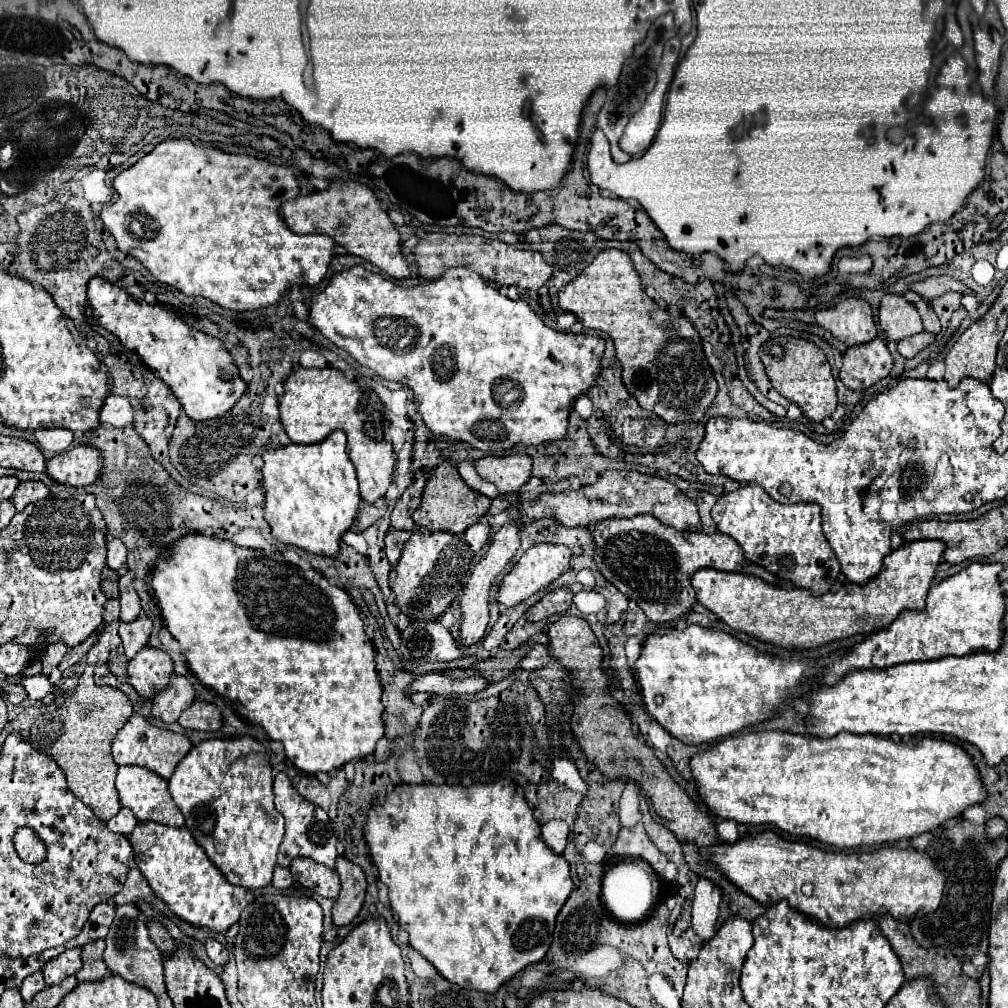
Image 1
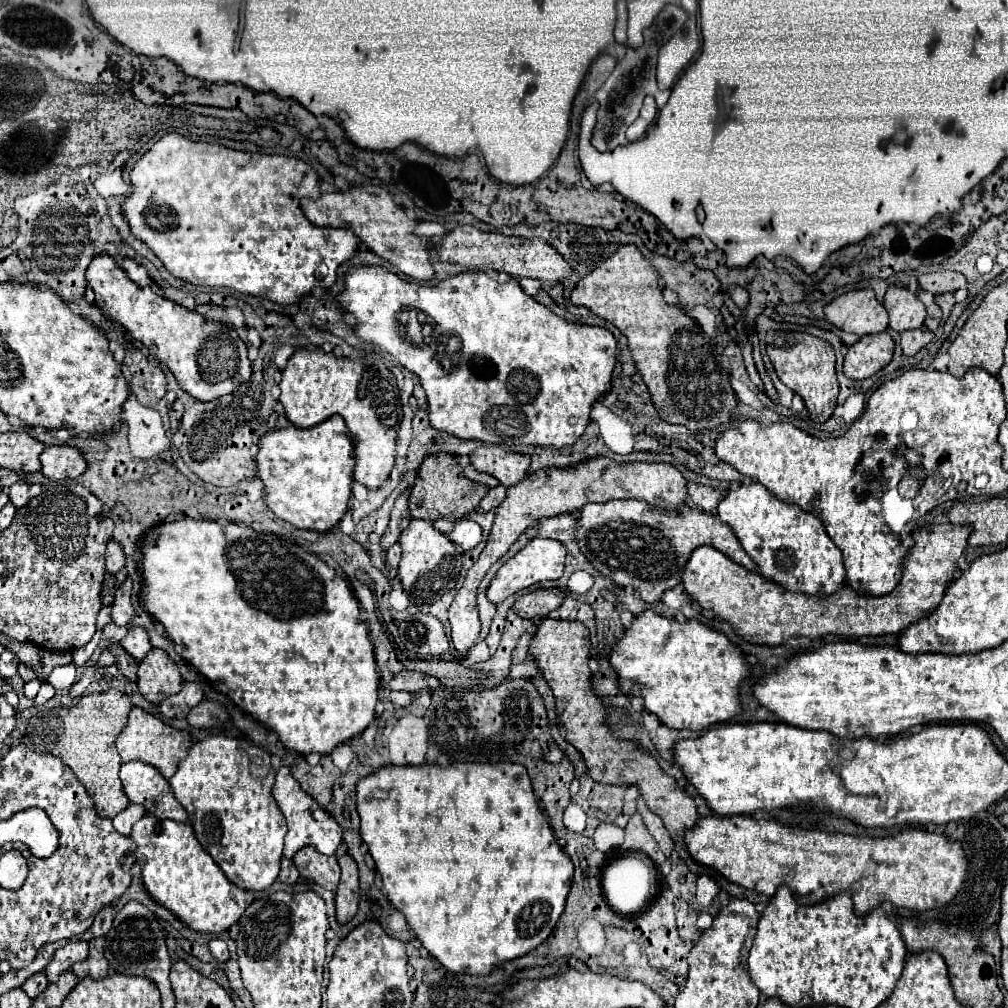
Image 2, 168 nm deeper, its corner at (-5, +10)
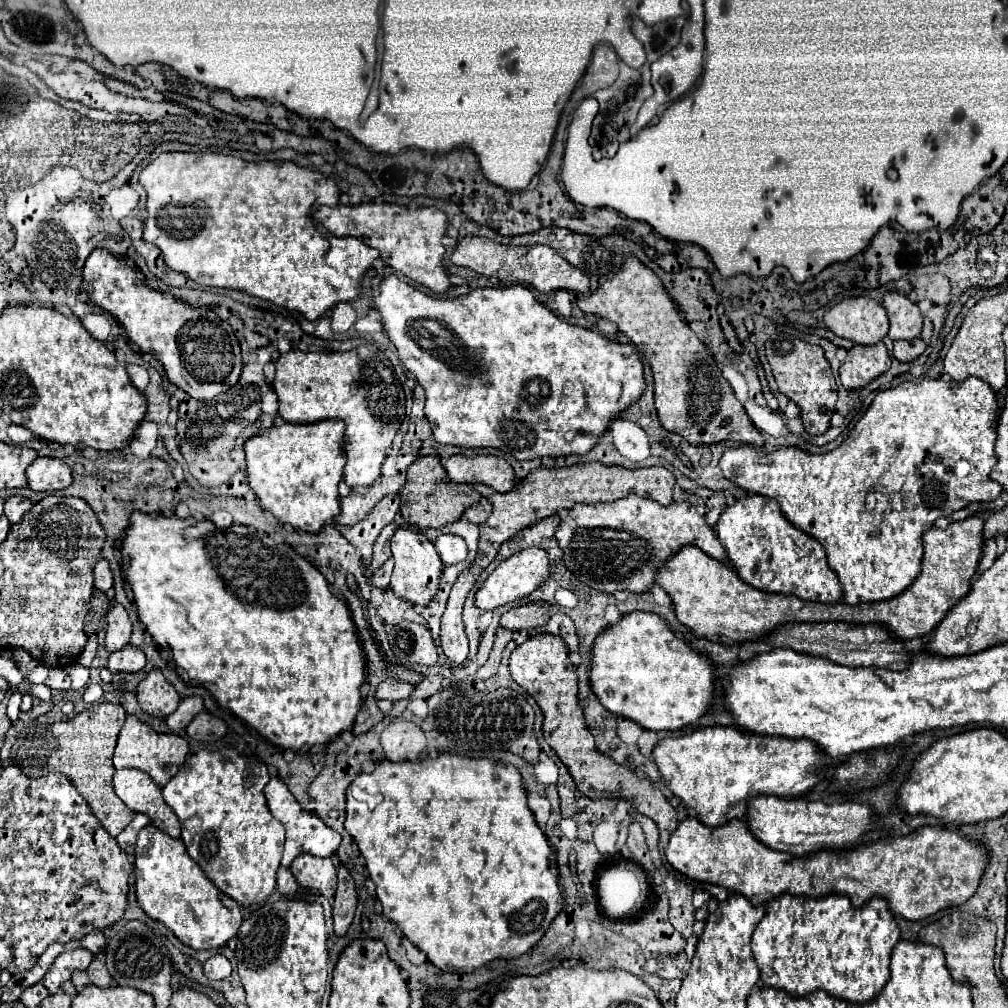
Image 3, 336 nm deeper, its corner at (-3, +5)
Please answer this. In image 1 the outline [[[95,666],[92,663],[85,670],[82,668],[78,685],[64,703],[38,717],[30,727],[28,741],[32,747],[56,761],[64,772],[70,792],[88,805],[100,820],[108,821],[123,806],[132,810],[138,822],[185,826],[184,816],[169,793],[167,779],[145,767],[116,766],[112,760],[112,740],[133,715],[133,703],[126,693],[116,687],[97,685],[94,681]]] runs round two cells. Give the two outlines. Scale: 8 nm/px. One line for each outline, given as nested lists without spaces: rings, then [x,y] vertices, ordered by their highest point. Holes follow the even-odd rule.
[[[92,663],[85,670],[82,668],[78,685],[64,703],[38,717],[30,727],[28,741],[32,747],[56,761],[64,772],[70,792],[106,822],[121,809],[115,786],[118,766],[111,756],[112,740],[133,715],[133,703],[116,687],[97,685],[94,681],[95,666]]]
[[[121,765],[118,766],[115,786],[121,806],[132,810],[138,822],[156,822],[173,827],[185,826],[184,816],[169,793],[168,780],[157,773],[136,765]]]

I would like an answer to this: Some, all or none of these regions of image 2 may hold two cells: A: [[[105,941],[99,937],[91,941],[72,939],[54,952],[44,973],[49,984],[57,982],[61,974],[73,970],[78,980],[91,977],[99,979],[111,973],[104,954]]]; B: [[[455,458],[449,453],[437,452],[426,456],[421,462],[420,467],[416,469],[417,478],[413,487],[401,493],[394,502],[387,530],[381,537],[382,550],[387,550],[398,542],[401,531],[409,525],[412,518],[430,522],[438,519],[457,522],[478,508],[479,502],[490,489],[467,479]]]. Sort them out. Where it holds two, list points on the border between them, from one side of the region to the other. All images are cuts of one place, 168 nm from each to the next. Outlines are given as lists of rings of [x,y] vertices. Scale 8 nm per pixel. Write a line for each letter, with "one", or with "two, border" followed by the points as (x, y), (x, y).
A: two, border (88, 942), (88, 955), (83, 960), (77, 961), (71, 967), (72, 969)
B: two, border (408, 490), (407, 507), (411, 518)

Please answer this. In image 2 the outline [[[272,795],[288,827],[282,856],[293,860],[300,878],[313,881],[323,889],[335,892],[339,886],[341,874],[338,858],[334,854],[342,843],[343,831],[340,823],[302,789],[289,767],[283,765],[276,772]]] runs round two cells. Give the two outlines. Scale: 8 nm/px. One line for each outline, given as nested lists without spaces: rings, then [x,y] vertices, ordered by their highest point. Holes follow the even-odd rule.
[[[283,765],[276,772],[272,795],[274,801],[277,802],[277,807],[279,807],[281,814],[286,819],[288,827],[282,856],[292,859],[295,853],[305,846],[312,846],[325,856],[336,853],[337,847],[342,843],[343,831],[340,823],[326,808],[321,808],[320,804],[317,804],[316,800],[302,789],[299,782],[294,779],[289,767]]]
[[[305,846],[292,857],[300,878],[313,881],[323,889],[336,891],[340,882],[340,865],[336,855],[325,856],[312,846]]]

